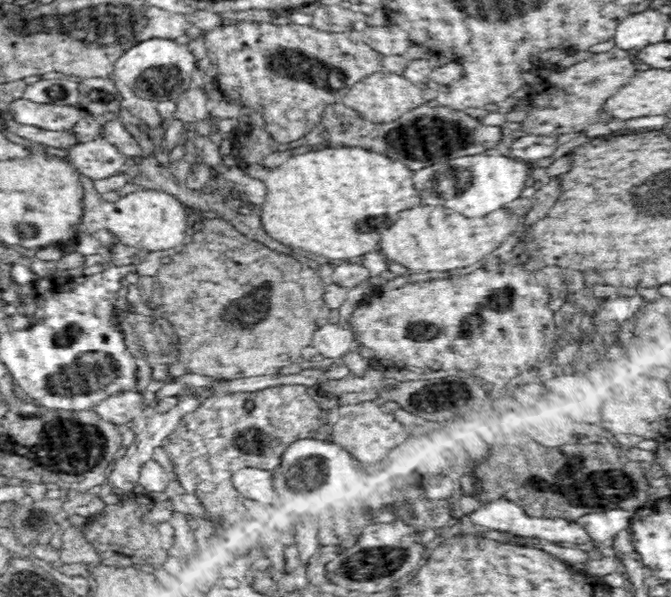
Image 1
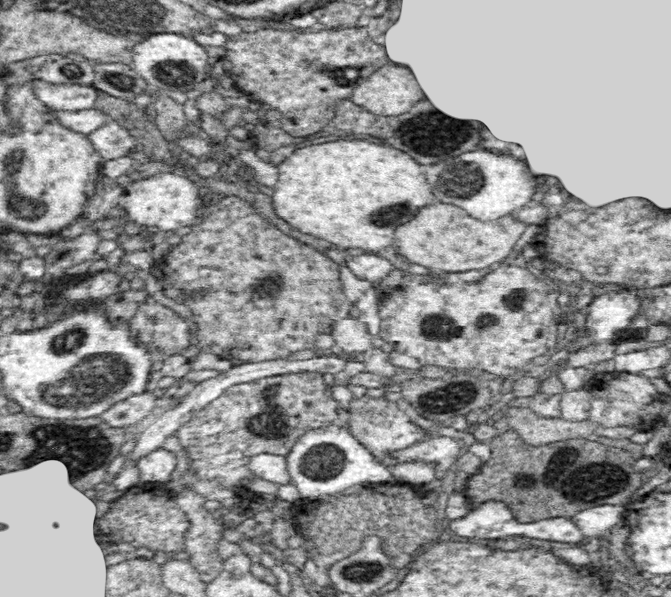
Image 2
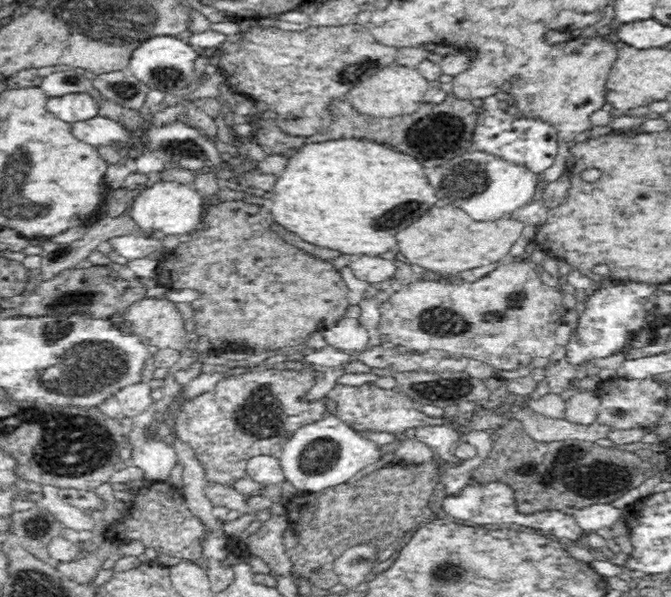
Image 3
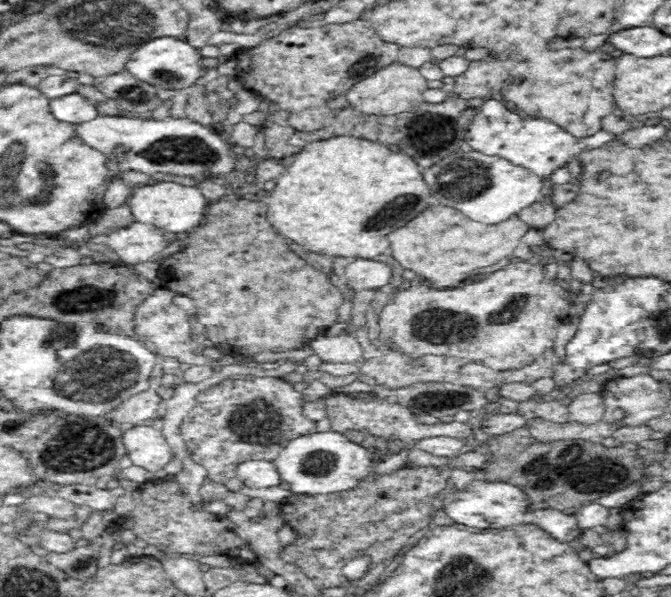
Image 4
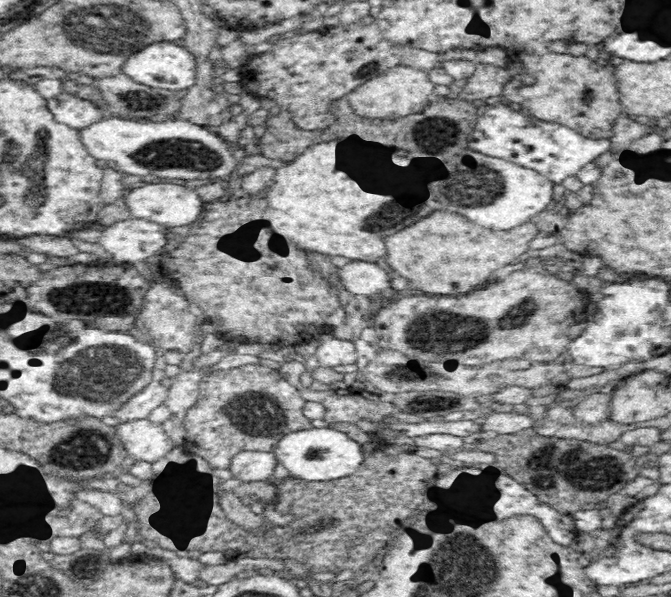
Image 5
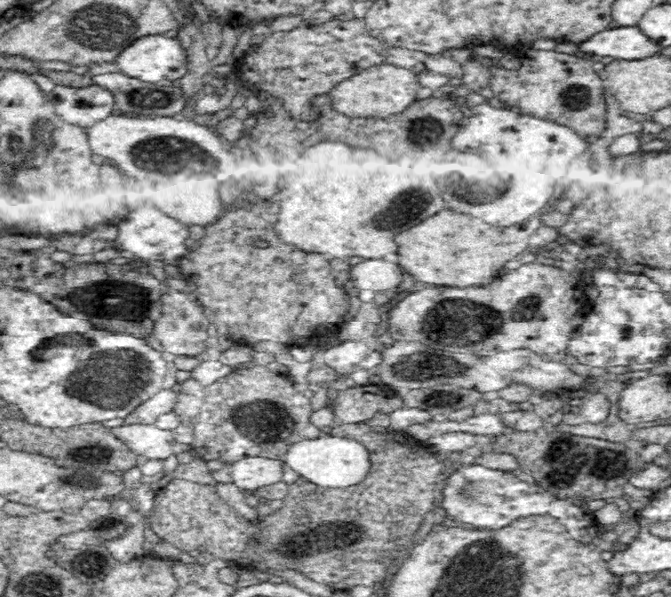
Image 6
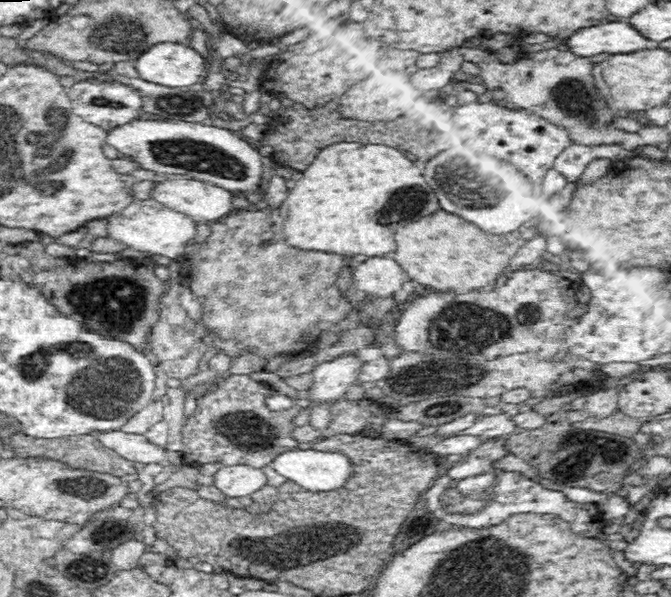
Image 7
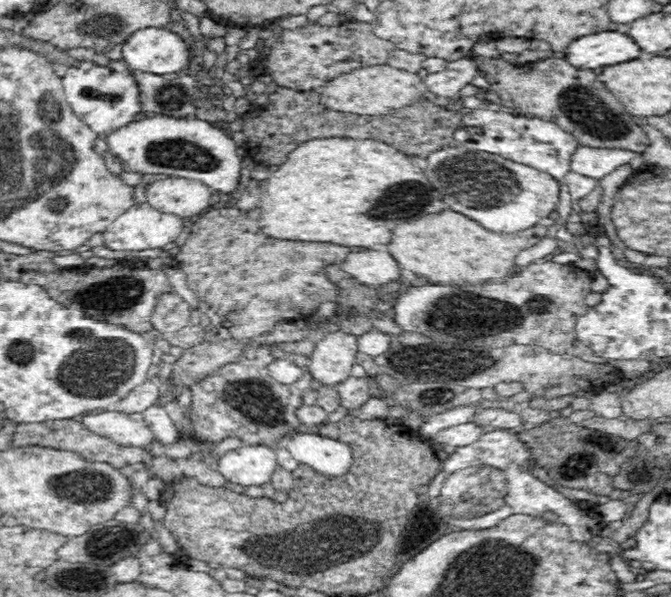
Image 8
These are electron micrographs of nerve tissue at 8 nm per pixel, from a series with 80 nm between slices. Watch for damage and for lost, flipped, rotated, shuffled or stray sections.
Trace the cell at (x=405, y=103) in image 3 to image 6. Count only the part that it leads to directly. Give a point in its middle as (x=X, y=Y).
(x=382, y=92)

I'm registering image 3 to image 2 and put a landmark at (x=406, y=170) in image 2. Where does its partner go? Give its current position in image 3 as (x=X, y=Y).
(x=411, y=172)

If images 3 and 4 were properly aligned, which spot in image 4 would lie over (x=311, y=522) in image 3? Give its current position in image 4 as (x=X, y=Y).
(x=312, y=525)

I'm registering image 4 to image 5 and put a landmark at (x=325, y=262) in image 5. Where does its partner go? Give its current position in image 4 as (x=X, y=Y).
(x=328, y=264)

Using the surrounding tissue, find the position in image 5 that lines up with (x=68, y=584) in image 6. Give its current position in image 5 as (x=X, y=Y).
(x=64, y=588)

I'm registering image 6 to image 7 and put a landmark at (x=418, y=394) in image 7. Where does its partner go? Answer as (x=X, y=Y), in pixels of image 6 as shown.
(x=415, y=381)

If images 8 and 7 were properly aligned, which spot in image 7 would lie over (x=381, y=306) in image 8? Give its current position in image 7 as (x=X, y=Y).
(x=388, y=325)

